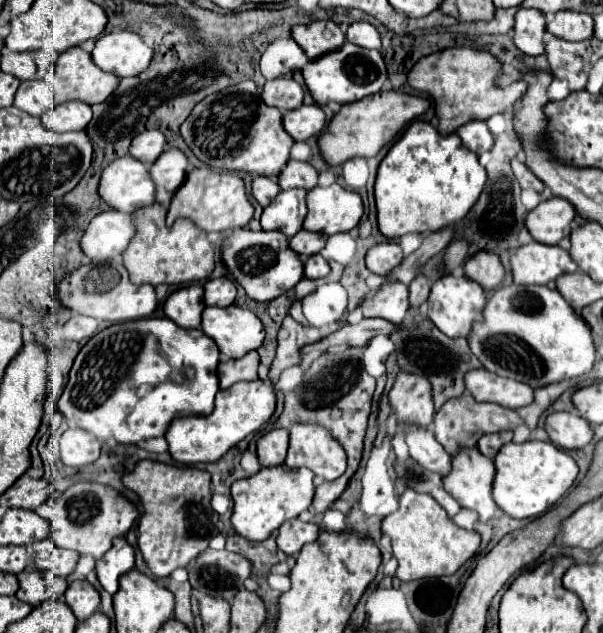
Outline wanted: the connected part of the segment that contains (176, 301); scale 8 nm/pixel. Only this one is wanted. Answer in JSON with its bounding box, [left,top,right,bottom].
[164,284,204,328]

